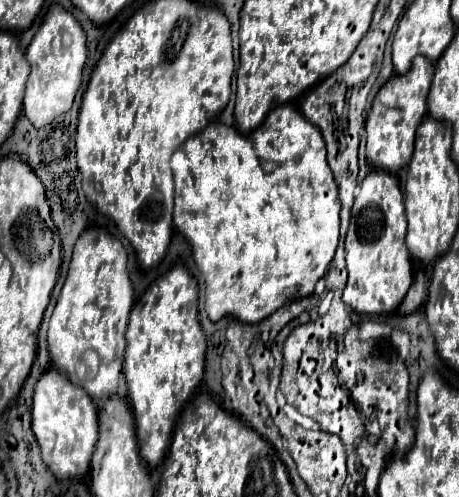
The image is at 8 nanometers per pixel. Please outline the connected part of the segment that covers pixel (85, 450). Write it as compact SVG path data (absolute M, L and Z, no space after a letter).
M47 370L35 386L33 396L33 434L41 448L41 458L57 480L81 478L91 468L91 456L99 440L99 414L97 406L83 392L83 388L71 384L59 370Z

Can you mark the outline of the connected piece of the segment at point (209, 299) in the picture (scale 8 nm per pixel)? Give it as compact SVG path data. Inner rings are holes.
M281 104L281 106L273 108L269 112L269 116L265 118L265 122L255 132L245 134L245 136L243 136L243 132L239 132L233 126L225 126L221 122L211 122L201 134L193 136L193 140L189 138L187 142L181 144L181 148L177 152L174 152L173 158L171 158L171 170L173 170L174 177L173 226L191 244L193 260L205 278L205 310L207 310L211 322L219 322L223 316L233 316L239 322L257 324L257 322L265 320L267 316L271 316L271 312L275 312L277 308L287 304L287 300L299 300L299 298L307 298L313 294L315 284L319 278L325 276L325 272L335 256L337 242L339 242L341 200L339 200L337 184L333 180L333 172L331 172L325 156L327 156L327 150L325 150L319 128L315 128L315 124L311 124L291 104Z

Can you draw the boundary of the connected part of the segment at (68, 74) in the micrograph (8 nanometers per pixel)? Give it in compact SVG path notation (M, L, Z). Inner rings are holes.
M59 4L51 6L35 38L31 40L25 58L31 64L31 74L25 90L23 114L31 120L35 128L43 128L51 124L57 116L71 110L73 98L81 86L81 74L87 60L87 44L81 24L73 18L71 12L63 10Z

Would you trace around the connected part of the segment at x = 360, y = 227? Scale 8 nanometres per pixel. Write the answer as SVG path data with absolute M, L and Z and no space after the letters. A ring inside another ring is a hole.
M373 170L359 186L353 204L351 224L345 238L349 280L343 290L343 302L359 314L391 314L403 302L411 282L411 256L405 246L407 218L403 208L403 192L393 174Z

